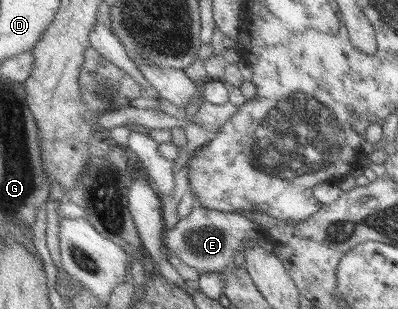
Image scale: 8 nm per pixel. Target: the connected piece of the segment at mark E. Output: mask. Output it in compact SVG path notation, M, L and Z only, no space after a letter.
M203 206L194 207L187 217L178 220L170 230L163 228L161 242L167 256L175 256L181 264L193 268L199 275L219 272L232 263L233 254L243 249L249 240L261 239L263 231L237 211L223 212L209 210Z

